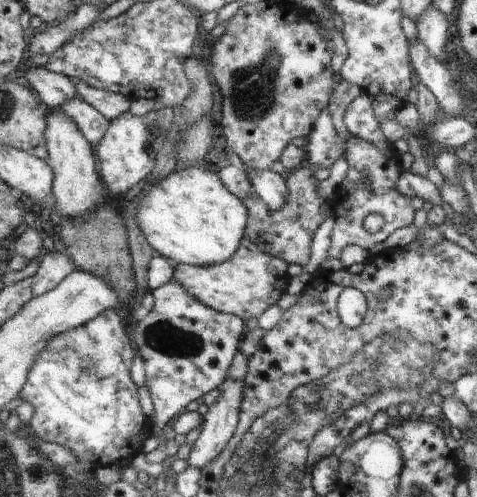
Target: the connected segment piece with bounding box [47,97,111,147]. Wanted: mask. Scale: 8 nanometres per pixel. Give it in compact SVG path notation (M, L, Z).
M80 97L73 98L57 108L48 107L47 110L49 114L51 112L65 112L77 124L77 128L83 132L85 138L95 147L105 138L111 124L108 118L105 118L94 106Z

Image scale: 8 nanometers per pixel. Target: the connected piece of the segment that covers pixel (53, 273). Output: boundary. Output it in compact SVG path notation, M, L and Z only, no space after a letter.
M45 252L39 263L36 274L32 277L34 296L43 296L50 290L55 290L78 266L69 254L61 252Z

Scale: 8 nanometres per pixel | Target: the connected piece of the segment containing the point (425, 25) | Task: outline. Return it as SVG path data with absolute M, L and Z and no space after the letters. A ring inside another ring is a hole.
M435 4L429 6L429 10L416 21L418 34L421 42L425 42L425 46L429 48L429 52L437 58L443 60L445 54L445 46L447 46L447 36L449 36L449 24L447 16L437 10Z

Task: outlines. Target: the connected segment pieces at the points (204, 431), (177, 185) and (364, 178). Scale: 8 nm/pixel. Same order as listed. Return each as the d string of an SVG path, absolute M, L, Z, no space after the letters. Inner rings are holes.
M239 351L234 358L233 365L225 378L225 382L217 390L219 397L217 401L208 406L208 411L202 422L201 432L198 439L195 441L194 446L190 450L187 462L195 468L205 468L211 460L215 460L231 442L235 431L240 423L241 403L244 402L245 379L249 374L249 361L250 357L246 357L242 351Z
M189 166L169 174L159 184L147 188L144 186L139 206L137 206L137 222L147 238L147 242L161 255L178 264L193 266L213 266L229 260L241 246L246 237L249 210L243 199L235 196L222 181L218 173L207 171L205 166Z
M353 135L348 138L345 154L346 162L349 164L348 172L342 183L337 186L332 200L335 211L334 230L327 250L327 256L331 260L341 260L341 254L347 246L359 245L368 250L371 246L386 241L397 230L413 226L413 200L397 190L397 182L402 174L399 157L391 146L379 148L377 144L371 144ZM369 214L380 214L384 218L384 225L376 234L367 232L363 226Z

